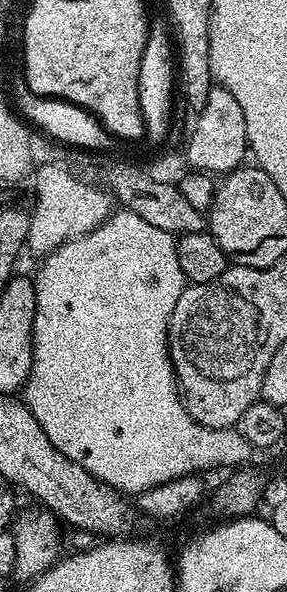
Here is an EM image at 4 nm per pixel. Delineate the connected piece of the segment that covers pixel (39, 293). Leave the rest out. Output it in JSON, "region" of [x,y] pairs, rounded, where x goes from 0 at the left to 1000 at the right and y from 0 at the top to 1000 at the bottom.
{"region":[[[443,355],[394,356],[373,372],[355,373],[321,392],[296,399],[275,399],[254,405],[233,405],[216,416],[202,416],[185,426],[150,434],[139,461],[118,466],[125,483],[125,529],[118,530],[118,557],[111,559],[111,623],[77,657],[84,682],[132,706],[132,720],[174,740],[181,752],[244,780],[286,787],[328,807],[341,807],[369,821],[383,821],[401,831],[436,840],[484,840],[537,821],[564,821],[596,811],[617,811],[638,804],[679,804],[714,801],[735,791],[794,791],[836,787],[864,769],[885,764],[864,750],[843,730],[819,721],[735,723],[704,720],[641,689],[641,671],[627,667],[627,650],[613,645],[613,627],[599,622],[599,606],[585,596],[585,552],[592,537],[606,530],[606,517],[620,517],[620,503],[634,503],[648,485],[641,458],[620,449],[620,429],[613,427],[613,405],[578,389],[551,389],[523,382],[481,361]]]}

